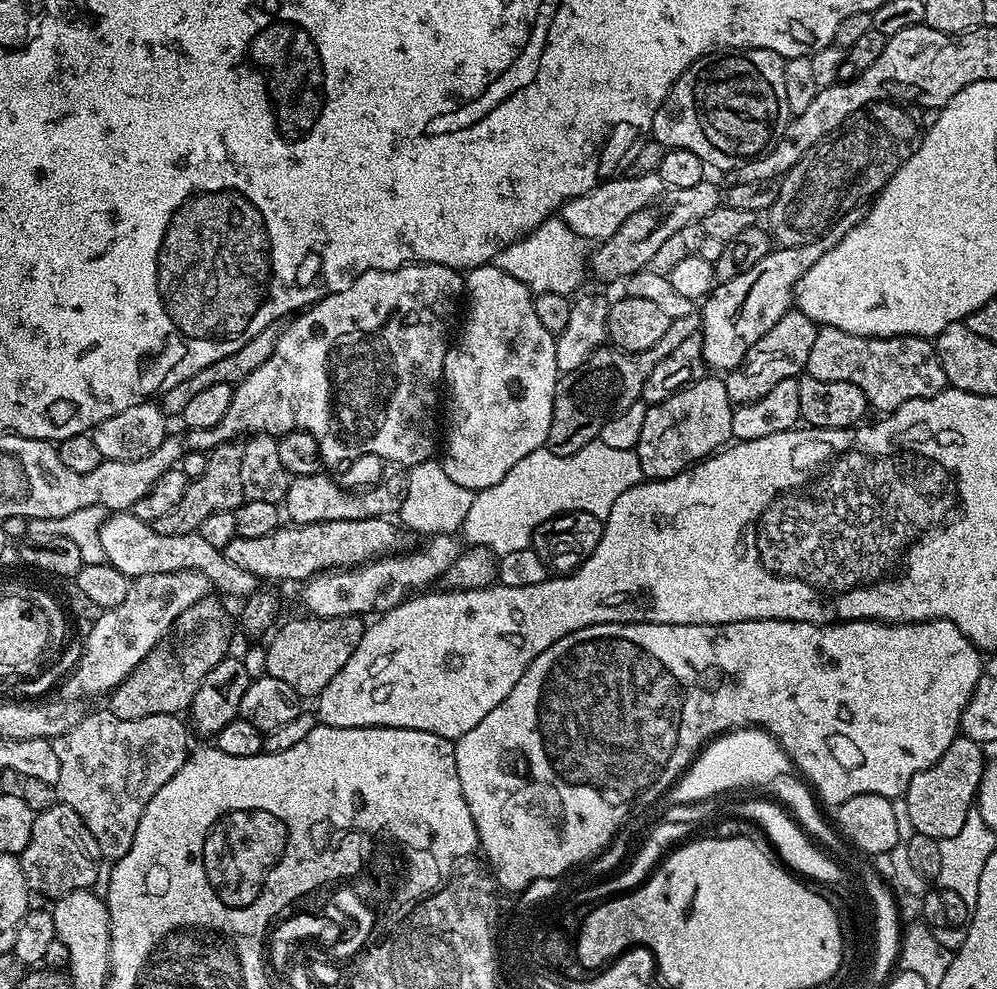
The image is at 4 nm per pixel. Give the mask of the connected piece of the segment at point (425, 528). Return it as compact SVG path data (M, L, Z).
M434 458L424 460L409 469L407 490L398 513L399 523L406 530L408 528L424 536L453 535L461 531L474 496L468 487L459 486L447 477L441 461Z

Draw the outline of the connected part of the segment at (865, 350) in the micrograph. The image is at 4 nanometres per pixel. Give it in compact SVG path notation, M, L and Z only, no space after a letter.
M821 327L814 338L814 346L810 346L807 375L822 378L822 382L854 382L862 394L866 394L869 405L877 408L877 413L893 412L911 400L926 398L929 400L934 394L943 392L949 387L946 374L942 370L942 362L938 362L935 343L923 336L859 336L846 334L846 330Z

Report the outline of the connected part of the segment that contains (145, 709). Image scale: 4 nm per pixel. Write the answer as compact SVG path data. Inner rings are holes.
M205 598L194 602L194 606L190 606L184 613L182 613L178 619L176 619L174 625L174 636L177 636L176 645L173 648L164 648L165 646L157 646L153 648L152 653L148 655L143 662L138 665L133 672L126 677L126 679L119 684L119 686L112 690L109 695L110 704L108 704L109 711L115 714L116 717L123 720L133 720L134 718L146 718L147 716L153 716L154 714L170 714L171 716L183 713L188 710L192 704L192 699L197 694L199 687L202 686L203 680L210 674L210 670L214 669L214 666L222 662L222 660L229 655L228 643L232 640L232 624L234 628L234 620L228 617L228 612L219 604L218 601L212 600L213 598Z

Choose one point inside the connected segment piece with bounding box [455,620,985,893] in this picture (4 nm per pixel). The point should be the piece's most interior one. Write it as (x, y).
(606, 716)

